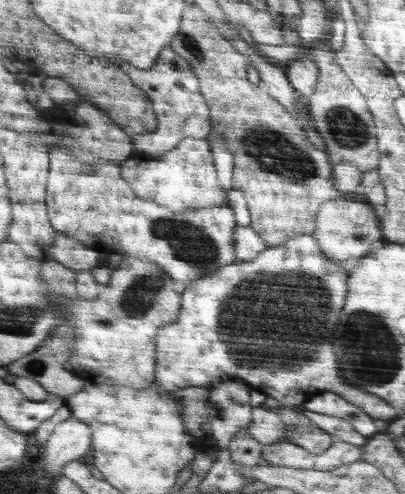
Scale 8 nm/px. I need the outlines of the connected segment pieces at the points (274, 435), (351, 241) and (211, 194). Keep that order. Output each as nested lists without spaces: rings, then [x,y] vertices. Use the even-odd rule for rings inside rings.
[[[260,406],[251,410],[249,433],[263,445],[276,444],[285,441],[287,428],[274,409]]]
[[[341,194],[337,199],[325,202],[322,205],[320,214],[317,214],[318,230],[311,235],[317,239],[318,246],[322,252],[330,257],[337,265],[345,264],[348,258],[362,258],[370,254],[372,244],[382,238],[380,232],[380,220],[376,218],[374,209],[370,204],[364,204],[360,195]]]
[[[187,138],[177,149],[159,157],[139,153],[132,156],[122,168],[126,180],[134,186],[134,192],[140,198],[152,198],[154,202],[171,208],[174,212],[186,212],[190,208],[216,208],[230,202],[226,190],[218,180],[209,139]]]

